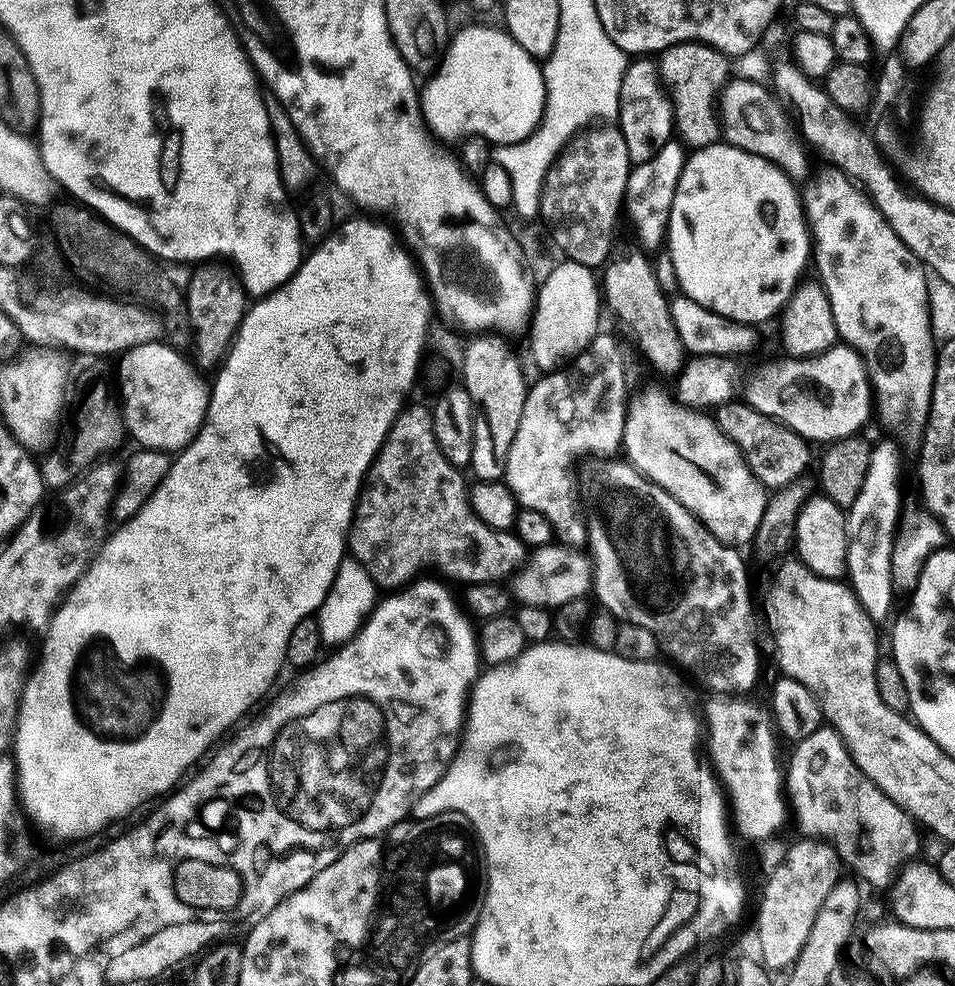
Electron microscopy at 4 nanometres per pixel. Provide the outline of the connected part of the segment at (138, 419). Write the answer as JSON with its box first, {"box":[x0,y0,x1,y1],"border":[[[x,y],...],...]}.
{"box":[116,340,209,454],"border":[[[155,340],[149,344],[143,344],[142,346],[134,346],[129,352],[125,352],[119,357],[118,363],[120,363],[120,369],[117,370],[116,376],[120,379],[120,392],[118,388],[120,412],[124,415],[124,427],[127,435],[131,437],[131,439],[133,436],[133,438],[137,440],[137,445],[139,445],[140,448],[156,448],[159,452],[167,452],[169,454],[179,453],[181,450],[188,447],[188,443],[200,433],[200,428],[204,425],[204,416],[208,413],[209,385],[206,382],[204,384],[203,380],[198,376],[200,374],[197,372],[197,369],[193,367],[187,359],[184,361],[180,356],[183,355],[181,355],[177,349],[173,348],[171,343]]]}

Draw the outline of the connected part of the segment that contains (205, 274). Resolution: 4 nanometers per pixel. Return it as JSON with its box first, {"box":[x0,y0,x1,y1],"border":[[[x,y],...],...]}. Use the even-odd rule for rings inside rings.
{"box":[186,266,250,369],"border":[[[200,266],[195,269],[192,281],[186,287],[188,326],[190,329],[190,353],[197,369],[215,369],[225,359],[226,353],[236,339],[236,331],[244,321],[244,313],[250,307],[249,297],[240,282],[222,272],[216,266]]]}

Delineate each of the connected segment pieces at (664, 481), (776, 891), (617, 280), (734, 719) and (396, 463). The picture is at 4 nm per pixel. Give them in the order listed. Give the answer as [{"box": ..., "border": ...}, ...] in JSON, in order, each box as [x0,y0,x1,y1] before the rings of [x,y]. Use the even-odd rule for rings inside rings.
[{"box":[622,392,770,546],"border":[[[646,392],[629,403],[628,418],[624,422],[622,452],[623,455],[628,455],[625,456],[627,463],[647,480],[662,486],[662,490],[669,492],[675,500],[682,502],[682,506],[686,506],[686,510],[693,512],[700,523],[710,530],[710,534],[714,534],[714,538],[733,546],[751,545],[755,541],[762,514],[770,499],[769,493],[744,461],[738,446],[733,440],[726,438],[726,434],[722,434],[711,415],[685,408],[660,392]]]},{"box":[756,838,842,969],"border":[[[800,838],[797,844],[789,843],[785,860],[780,868],[766,876],[764,881],[764,893],[760,896],[760,909],[756,912],[756,940],[760,943],[759,959],[765,968],[791,969],[796,959],[802,954],[802,946],[809,937],[810,928],[814,924],[814,918],[822,907],[822,902],[832,890],[836,883],[842,879],[842,861],[837,854],[835,847],[823,838]]]},{"box":[602,252,686,373],"border":[[[638,252],[609,259],[602,274],[602,300],[624,323],[624,328],[636,339],[640,352],[662,372],[677,373],[685,363],[686,353],[678,332],[674,330],[669,297],[659,288],[653,261]]]},{"box":[702,694,786,841],"border":[[[712,694],[709,695],[709,700],[704,704],[704,712],[702,708],[703,717],[706,719],[706,748],[708,744],[708,750],[712,754],[710,756],[710,763],[719,778],[723,787],[726,789],[727,795],[730,797],[730,806],[736,810],[736,816],[734,812],[734,826],[740,830],[744,836],[749,836],[750,839],[759,841],[761,838],[772,838],[777,835],[779,828],[784,824],[784,810],[786,814],[786,776],[782,771],[782,760],[776,757],[776,740],[774,735],[774,721],[770,715],[769,709],[764,708],[760,704],[755,704],[754,701],[748,700],[747,695],[744,694]]]},{"box":[346,403,529,590],"border":[[[427,403],[411,404],[401,408],[396,415],[396,421],[364,478],[364,487],[360,489],[352,515],[352,527],[348,530],[346,548],[351,559],[359,562],[380,590],[399,590],[412,583],[419,573],[416,571],[424,563],[434,564],[443,577],[449,581],[461,580],[464,586],[507,581],[524,567],[529,549],[516,537],[515,531],[495,532],[474,514],[468,501],[469,485],[464,484],[465,473],[442,454],[438,438],[434,438],[431,407]]]}]

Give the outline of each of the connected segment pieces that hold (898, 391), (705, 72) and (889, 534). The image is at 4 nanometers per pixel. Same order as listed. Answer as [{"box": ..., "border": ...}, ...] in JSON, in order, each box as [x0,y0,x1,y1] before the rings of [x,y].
[{"box":[802,171,936,424],"border":[[[828,171],[832,172],[816,181],[813,179],[807,185],[809,188],[803,189],[802,203],[814,245],[814,268],[816,264],[819,283],[824,285],[830,310],[834,314],[836,335],[863,357],[874,387],[878,416],[896,424],[899,420],[907,421],[916,408],[922,416],[927,415],[936,377],[936,355],[934,344],[932,348],[932,316],[928,313],[929,277],[926,269],[906,246],[906,242],[902,242],[902,238],[890,230],[886,218],[882,218],[879,210],[872,205],[867,193],[843,172]]]},{"box":[658,40,730,150],"border":[[[691,40],[665,48],[659,53],[658,63],[660,78],[672,100],[672,113],[676,119],[675,135],[692,150],[721,143],[722,121],[718,111],[718,101],[730,80],[729,57],[710,47],[709,44]]]},{"box":[846,440,902,622],"border":[[[876,440],[872,445],[872,453],[870,454],[870,470],[866,470],[866,482],[862,482],[862,490],[858,494],[858,498],[854,498],[851,508],[847,509],[846,519],[848,522],[848,570],[847,579],[850,581],[850,587],[856,593],[858,602],[866,610],[866,614],[874,622],[881,622],[888,615],[891,617],[892,612],[892,596],[894,597],[894,589],[892,587],[892,548],[896,545],[896,537],[898,535],[898,525],[902,520],[902,508],[900,512],[900,448],[892,440]]]}]

